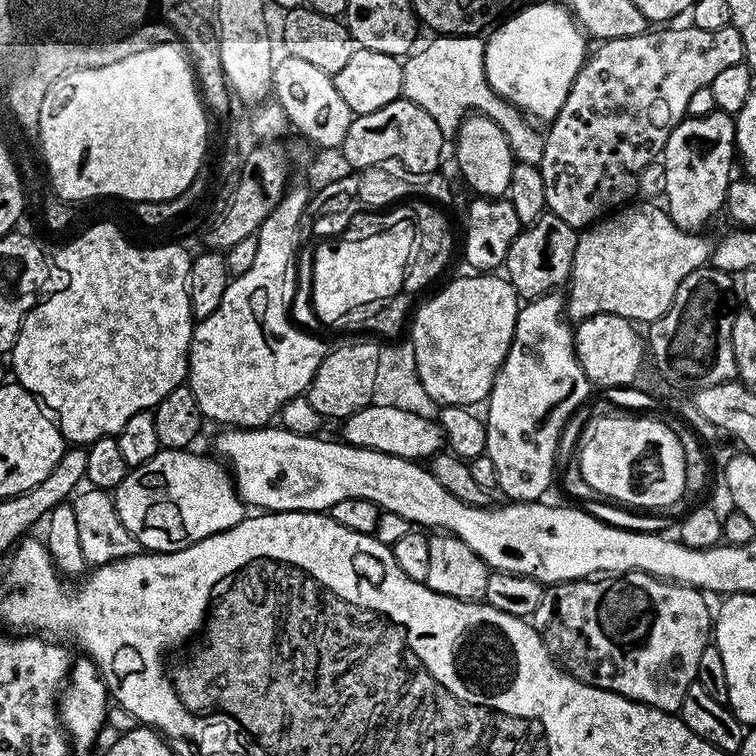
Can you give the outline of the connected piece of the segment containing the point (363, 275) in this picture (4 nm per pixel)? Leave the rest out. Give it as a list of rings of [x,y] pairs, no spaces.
[[[409,223],[396,224],[391,231],[380,232],[372,239],[359,243],[347,243],[339,238],[328,240],[316,248],[312,256],[312,308],[324,324],[339,325],[346,310],[367,308],[370,304],[379,304],[391,296],[401,295],[404,277],[408,275],[410,258],[409,244],[412,244],[412,228]]]

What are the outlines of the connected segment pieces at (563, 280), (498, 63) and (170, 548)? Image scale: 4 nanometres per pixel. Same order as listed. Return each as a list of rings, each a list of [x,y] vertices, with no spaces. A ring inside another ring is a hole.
[[[551,214],[540,216],[520,231],[506,261],[506,278],[516,287],[516,295],[529,301],[557,291],[561,287],[559,284],[567,285],[572,274],[572,260],[576,257],[577,239],[577,229]]]
[[[558,2],[532,4],[514,13],[505,24],[499,24],[491,29],[492,37],[489,35],[484,45],[490,86],[529,117],[551,122],[558,110],[562,110],[562,102],[566,102],[566,94],[570,94],[570,86],[584,65],[584,33]]]
[[[166,448],[156,452],[150,462],[139,464],[126,474],[124,481],[114,490],[114,499],[122,526],[134,534],[141,549],[148,552],[177,552],[214,534],[230,530],[246,519],[246,505],[236,491],[236,481],[232,479],[231,471],[219,459],[216,460],[199,456],[196,450]]]

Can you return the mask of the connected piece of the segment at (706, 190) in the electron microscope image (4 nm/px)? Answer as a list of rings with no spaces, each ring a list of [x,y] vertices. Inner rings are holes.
[[[714,111],[706,114],[705,116],[688,116],[680,121],[675,128],[669,132],[669,140],[664,146],[662,153],[662,163],[664,162],[664,188],[668,191],[668,204],[666,203],[666,211],[672,220],[678,225],[678,227],[685,230],[700,230],[704,223],[715,214],[716,211],[723,209],[726,204],[726,197],[728,195],[728,185],[733,179],[734,173],[732,173],[732,160],[734,164],[734,157],[737,155],[736,151],[736,121],[727,112]]]

